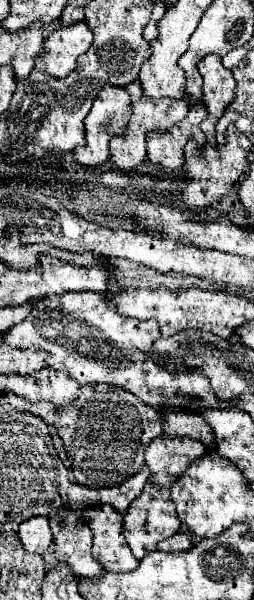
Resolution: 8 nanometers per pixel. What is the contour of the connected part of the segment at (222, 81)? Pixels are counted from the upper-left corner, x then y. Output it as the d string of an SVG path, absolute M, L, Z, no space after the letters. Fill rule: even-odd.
M206 55L198 63L198 71L204 79L204 83L202 83L204 97L202 99L204 99L204 107L208 109L208 115L202 121L200 129L204 131L208 143L216 143L214 127L216 127L218 119L224 115L226 107L232 103L236 83L232 79L232 71L222 65L218 55Z

